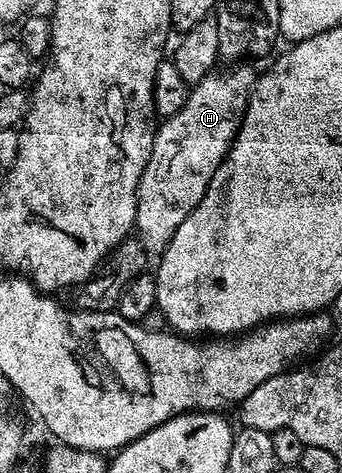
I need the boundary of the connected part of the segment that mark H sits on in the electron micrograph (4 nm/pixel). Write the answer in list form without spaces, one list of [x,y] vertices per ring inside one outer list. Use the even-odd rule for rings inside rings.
[[[240,64],[235,68],[224,68],[219,72],[213,72],[201,82],[195,83],[188,91],[186,104],[174,116],[163,119],[159,123],[156,139],[150,152],[150,160],[146,160],[146,168],[140,177],[140,183],[136,189],[136,225],[135,237],[139,238],[142,248],[149,256],[159,256],[165,248],[174,240],[174,232],[178,232],[182,220],[198,208],[202,196],[206,196],[206,188],[218,168],[218,164],[224,161],[228,149],[236,138],[236,127],[244,119],[244,113],[248,107],[248,97],[252,94],[252,88],[256,85],[257,71]]]

